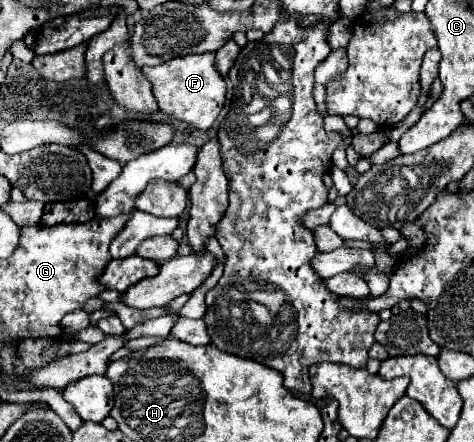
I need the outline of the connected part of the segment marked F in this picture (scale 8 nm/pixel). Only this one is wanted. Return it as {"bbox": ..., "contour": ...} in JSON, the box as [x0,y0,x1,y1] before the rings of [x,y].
{"bbox":[142,52,226,130],"contour":[[[214,52],[210,54],[188,54],[184,58],[172,58],[158,66],[142,68],[142,72],[148,76],[148,80],[154,86],[154,96],[158,100],[158,106],[164,114],[184,120],[194,128],[208,130],[220,110],[224,108],[226,100],[226,82],[220,76],[214,60]]]}

